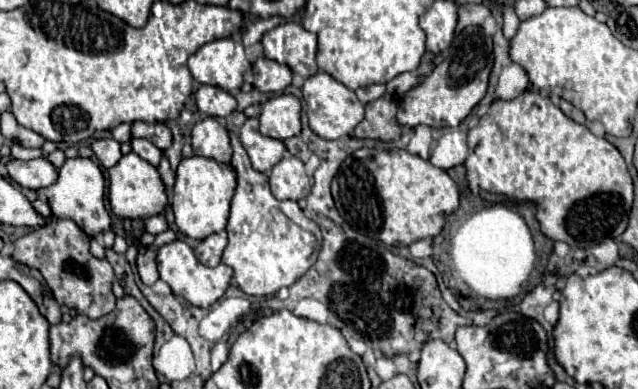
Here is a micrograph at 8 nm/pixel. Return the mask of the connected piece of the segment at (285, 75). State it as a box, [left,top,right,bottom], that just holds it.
[254,58,292,92]

